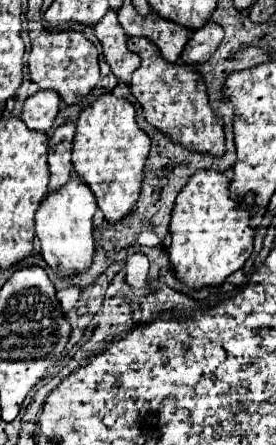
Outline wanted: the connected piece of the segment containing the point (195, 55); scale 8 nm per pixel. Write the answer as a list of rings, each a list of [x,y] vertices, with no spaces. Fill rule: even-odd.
[[[207,21],[205,27],[199,27],[191,33],[191,39],[187,41],[183,49],[183,59],[189,63],[203,63],[209,59],[209,55],[219,47],[223,39],[223,27],[215,21]]]

